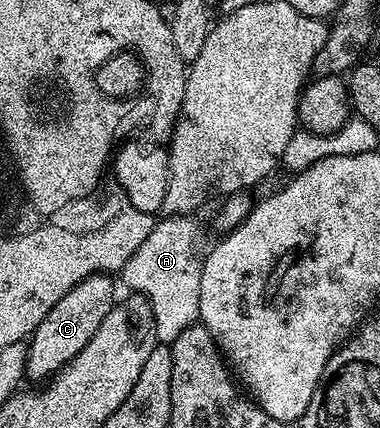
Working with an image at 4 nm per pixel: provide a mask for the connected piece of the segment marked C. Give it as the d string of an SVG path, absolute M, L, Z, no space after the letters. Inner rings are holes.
M97 273L86 277L82 281L78 281L78 285L74 285L74 289L70 289L70 293L66 293L66 297L62 297L62 301L58 301L58 305L54 305L54 309L50 309L50 313L46 313L46 317L42 317L38 329L34 329L27 340L26 375L29 380L47 381L51 379L70 361L74 361L74 357L78 357L78 353L82 353L82 349L86 349L90 337L94 337L94 333L98 333L98 325L102 325L106 313L110 313L110 309L117 306L116 287L118 288L117 280L111 274Z

